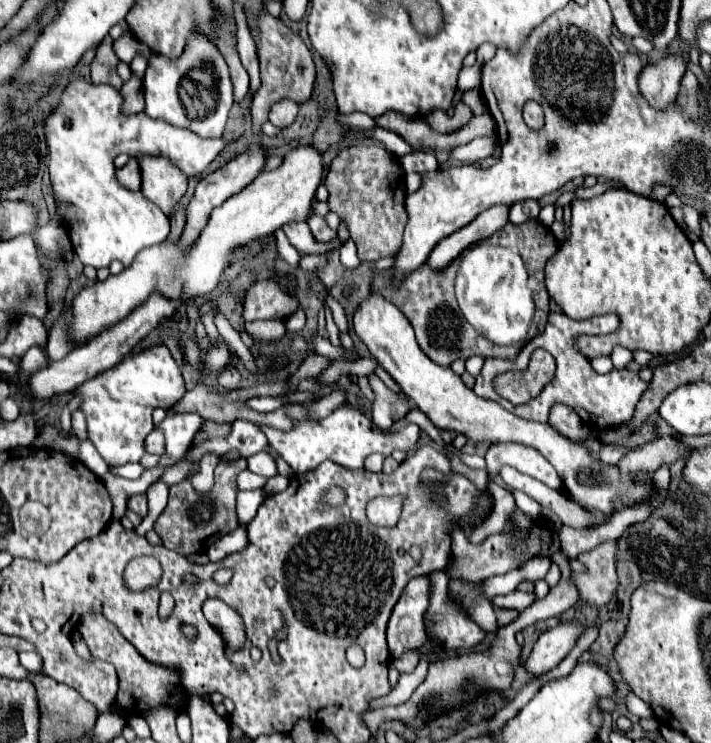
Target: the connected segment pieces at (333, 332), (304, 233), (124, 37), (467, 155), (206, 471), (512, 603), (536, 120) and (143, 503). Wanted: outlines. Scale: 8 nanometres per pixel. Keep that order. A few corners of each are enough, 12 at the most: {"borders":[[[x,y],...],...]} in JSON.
{"borders":[[[323,304],[329,341],[342,348],[339,330],[333,321],[331,310]],[[306,221],[282,225],[290,245],[302,255],[340,247],[338,241],[316,245]],[[128,29],[114,41],[114,51],[124,63],[136,55],[152,57],[146,43],[138,43]],[[496,135],[476,137],[450,155],[456,161],[476,163],[496,149]],[[204,455],[200,471],[190,479],[194,489],[206,493],[214,485],[218,455]],[[512,591],[496,595],[494,605],[504,609],[526,609],[536,601],[536,593]],[[536,101],[524,105],[524,121],[540,129],[544,125],[542,107]],[[146,493],[130,495],[128,507],[138,515],[148,515]]]}

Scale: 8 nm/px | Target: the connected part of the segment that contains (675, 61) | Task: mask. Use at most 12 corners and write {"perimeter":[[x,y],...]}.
{"perimeter":[[682,51],[648,63],[642,95],[656,109],[676,99],[688,67]]}

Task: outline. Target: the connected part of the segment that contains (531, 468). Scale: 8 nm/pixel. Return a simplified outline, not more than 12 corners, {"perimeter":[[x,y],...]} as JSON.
{"perimeter":[[498,443],[488,449],[492,475],[502,465],[550,485],[568,499],[556,469],[534,447]]}

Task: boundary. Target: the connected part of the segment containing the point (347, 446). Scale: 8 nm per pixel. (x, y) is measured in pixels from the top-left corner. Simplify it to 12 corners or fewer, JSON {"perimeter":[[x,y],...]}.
{"perimeter":[[338,407],[294,429],[258,427],[294,473],[326,459],[362,469],[370,453],[410,451],[418,425],[384,433],[360,409]]}

